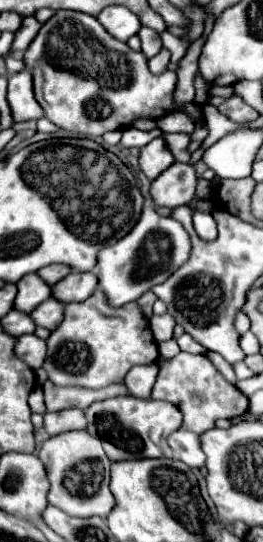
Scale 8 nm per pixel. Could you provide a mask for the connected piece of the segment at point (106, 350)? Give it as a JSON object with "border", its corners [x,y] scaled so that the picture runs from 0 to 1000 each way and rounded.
{"border":[[[365,535],[319,557],[251,561],[243,594],[183,624],[183,653],[160,679],[213,712],[395,716],[471,705],[471,694],[502,675],[586,672],[593,664],[601,635],[525,557],[433,568],[411,561],[403,542]]]}

